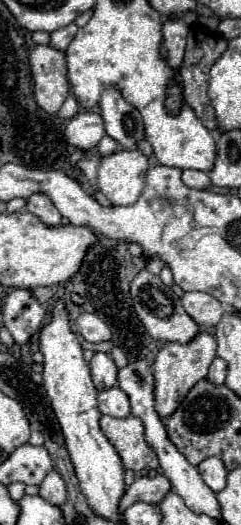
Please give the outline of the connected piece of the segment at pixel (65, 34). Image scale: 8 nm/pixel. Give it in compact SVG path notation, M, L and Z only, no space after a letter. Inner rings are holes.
M71 23L59 31L53 31L51 33L51 47L53 49L59 49L59 51L65 51L65 47L69 47L69 43L73 41L73 35L77 33L77 25Z

